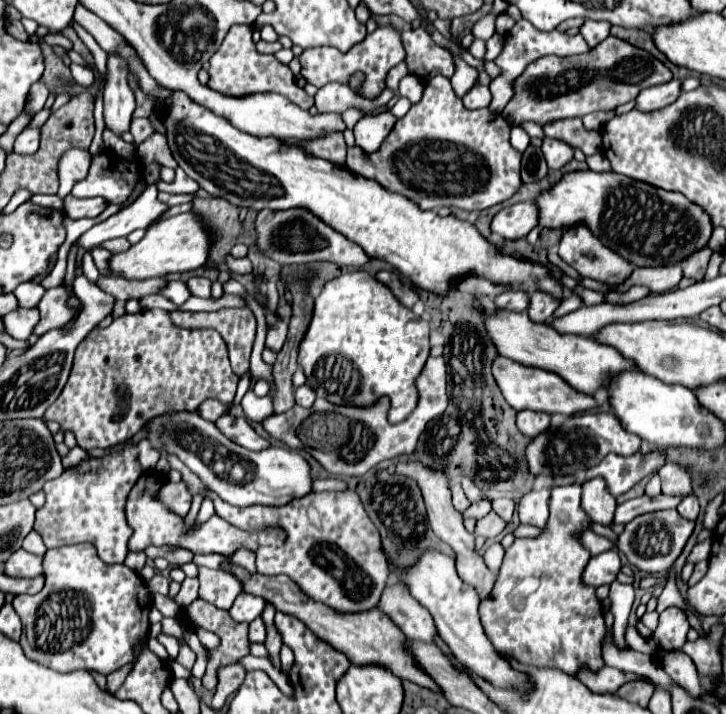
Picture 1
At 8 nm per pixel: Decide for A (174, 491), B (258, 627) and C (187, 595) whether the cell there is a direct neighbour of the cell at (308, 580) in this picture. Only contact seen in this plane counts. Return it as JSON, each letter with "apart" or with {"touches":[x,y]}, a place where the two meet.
{"A":{"touches":[187,486]},"B":"apart","C":"apart"}

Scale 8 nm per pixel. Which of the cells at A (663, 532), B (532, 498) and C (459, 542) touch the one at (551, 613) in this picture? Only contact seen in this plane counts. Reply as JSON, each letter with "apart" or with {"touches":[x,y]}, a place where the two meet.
{"A":{"touches":[583,544]},"B":{"touches":[548,508]},"C":{"touches":[491,589]}}

